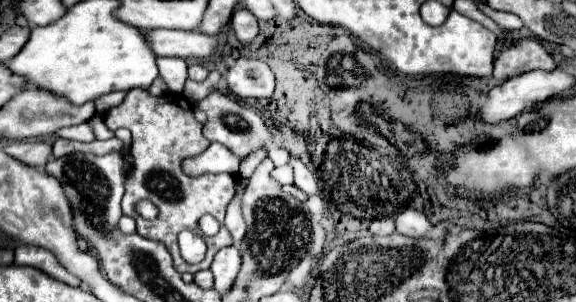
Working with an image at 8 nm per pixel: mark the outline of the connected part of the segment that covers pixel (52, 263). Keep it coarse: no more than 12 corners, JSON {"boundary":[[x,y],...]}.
{"boundary":[[36,245],[16,247],[16,265],[28,265],[66,283],[80,285],[52,251]]}

